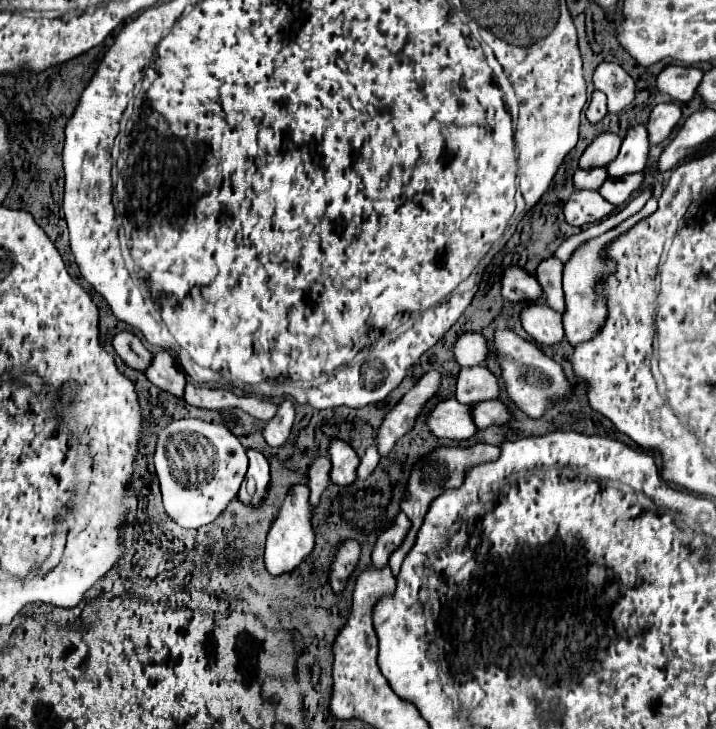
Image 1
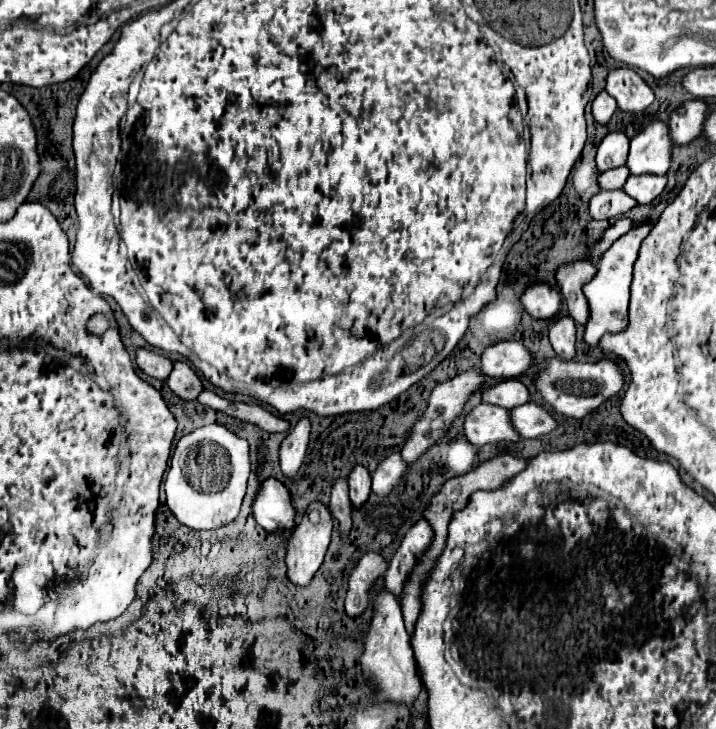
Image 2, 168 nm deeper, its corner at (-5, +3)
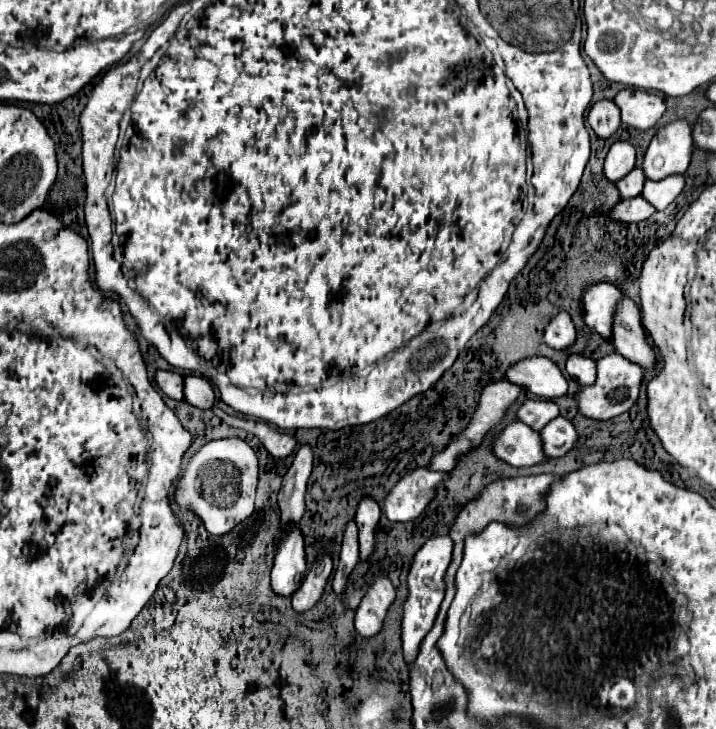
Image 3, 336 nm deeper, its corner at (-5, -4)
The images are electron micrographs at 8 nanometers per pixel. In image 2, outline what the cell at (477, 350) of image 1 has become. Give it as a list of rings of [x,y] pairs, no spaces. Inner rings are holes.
[[[502,340],[484,348],[480,362],[482,372],[490,378],[518,378],[530,366],[530,352],[516,340]]]

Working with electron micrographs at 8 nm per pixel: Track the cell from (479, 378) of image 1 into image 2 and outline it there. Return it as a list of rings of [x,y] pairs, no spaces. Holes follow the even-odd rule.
[[[502,380],[502,382],[496,382],[488,388],[482,388],[482,400],[486,404],[494,404],[494,406],[504,406],[504,408],[514,408],[514,406],[520,406],[520,404],[526,404],[530,402],[530,394],[528,394],[528,388],[518,382],[518,380]]]

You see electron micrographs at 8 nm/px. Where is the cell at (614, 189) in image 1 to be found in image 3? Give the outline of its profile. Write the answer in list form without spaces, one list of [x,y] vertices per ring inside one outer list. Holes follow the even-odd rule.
[[[670,175],[660,181],[646,181],[642,197],[648,199],[648,203],[652,203],[656,209],[662,211],[682,193],[684,185],[686,185],[684,175]]]

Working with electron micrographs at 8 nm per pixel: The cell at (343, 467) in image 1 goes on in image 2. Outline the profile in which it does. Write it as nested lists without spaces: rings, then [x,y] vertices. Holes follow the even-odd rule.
[[[356,464],[348,474],[348,486],[350,486],[352,504],[354,506],[364,504],[370,494],[370,472],[362,464]]]

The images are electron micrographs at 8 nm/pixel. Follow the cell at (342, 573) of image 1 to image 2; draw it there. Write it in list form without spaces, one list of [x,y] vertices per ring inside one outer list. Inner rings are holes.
[[[366,552],[348,578],[348,592],[346,592],[346,614],[358,616],[368,606],[368,590],[378,576],[386,570],[386,560],[376,552]]]

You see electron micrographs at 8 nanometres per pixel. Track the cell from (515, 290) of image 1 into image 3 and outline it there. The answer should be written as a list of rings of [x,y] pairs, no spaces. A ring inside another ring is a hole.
[[[562,311],[552,319],[552,323],[548,323],[544,333],[544,343],[558,351],[566,351],[576,343],[576,327],[568,313]]]

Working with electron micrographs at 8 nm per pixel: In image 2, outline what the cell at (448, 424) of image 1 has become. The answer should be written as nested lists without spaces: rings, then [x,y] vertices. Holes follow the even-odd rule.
[[[478,404],[464,416],[464,436],[476,446],[490,442],[516,442],[520,438],[510,424],[506,408],[492,404]]]

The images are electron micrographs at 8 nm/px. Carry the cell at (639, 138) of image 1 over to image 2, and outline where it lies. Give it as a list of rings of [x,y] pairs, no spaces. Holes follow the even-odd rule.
[[[652,122],[630,140],[628,170],[630,174],[660,174],[664,176],[670,166],[672,140],[664,122]]]

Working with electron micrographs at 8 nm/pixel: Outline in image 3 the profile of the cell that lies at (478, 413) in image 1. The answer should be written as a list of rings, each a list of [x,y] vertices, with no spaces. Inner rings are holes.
[[[564,417],[552,419],[540,431],[540,437],[544,441],[544,453],[548,457],[564,457],[568,451],[572,451],[572,447],[576,445],[576,439],[578,439],[574,425]]]

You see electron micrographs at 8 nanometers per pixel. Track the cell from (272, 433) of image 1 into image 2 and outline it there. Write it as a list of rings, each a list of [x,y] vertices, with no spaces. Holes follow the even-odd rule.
[[[302,416],[296,426],[288,432],[288,436],[280,444],[280,468],[286,476],[294,476],[306,456],[308,448],[308,434],[310,434],[310,420]]]

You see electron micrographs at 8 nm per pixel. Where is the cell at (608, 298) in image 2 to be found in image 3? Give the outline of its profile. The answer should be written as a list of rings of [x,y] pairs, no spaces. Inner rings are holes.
[[[624,297],[622,303],[618,305],[612,343],[614,343],[614,349],[628,361],[632,361],[644,369],[654,369],[656,351],[648,343],[646,333],[640,325],[638,307],[628,297]]]

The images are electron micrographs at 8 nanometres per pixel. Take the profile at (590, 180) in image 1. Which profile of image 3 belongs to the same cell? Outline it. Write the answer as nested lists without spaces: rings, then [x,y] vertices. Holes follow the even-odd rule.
[[[632,169],[624,179],[620,179],[616,183],[622,199],[630,199],[630,197],[638,197],[642,187],[644,187],[644,181],[646,181],[646,175],[642,169]]]

